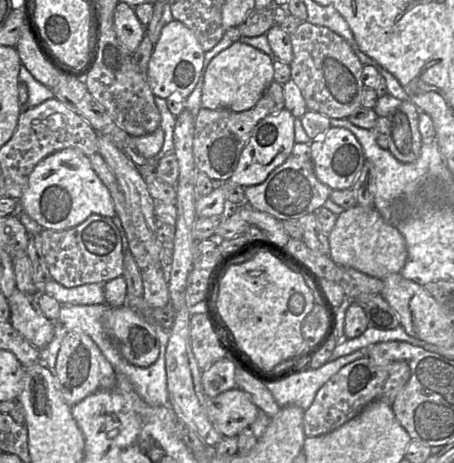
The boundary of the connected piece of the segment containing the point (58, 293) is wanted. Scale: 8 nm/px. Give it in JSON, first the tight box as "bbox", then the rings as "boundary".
{"bbox":[43,279,105,305],"boundary":[[[50,279],[43,292],[56,299],[61,305],[98,305],[105,302],[104,283],[90,283],[67,288]]]}

